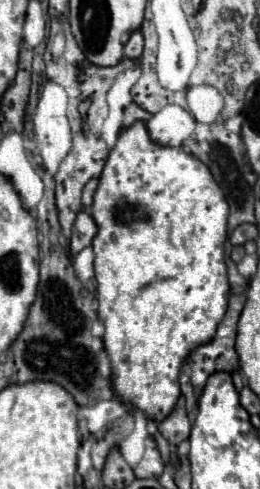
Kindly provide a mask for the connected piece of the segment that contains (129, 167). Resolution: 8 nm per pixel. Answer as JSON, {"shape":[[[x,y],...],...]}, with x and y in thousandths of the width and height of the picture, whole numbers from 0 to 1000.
{"shape":[[[515,249],[508,258],[477,262],[454,278],[446,299],[423,307],[415,327],[400,335],[400,348],[385,356],[385,376],[369,384],[362,397],[362,417],[354,417],[354,446],[377,462],[377,479],[354,491],[354,507],[362,507],[362,552],[369,552],[369,593],[377,593],[377,650],[392,654],[408,679],[400,679],[400,712],[423,728],[431,740],[431,761],[438,761],[438,798],[500,826],[531,830],[569,855],[585,859],[631,859],[685,810],[692,810],[692,781],[685,781],[685,765],[692,765],[692,748],[700,736],[731,724],[738,712],[754,712],[762,703],[785,703],[792,695],[808,695],[808,687],[823,687],[823,671],[838,667],[838,658],[862,650],[869,642],[869,626],[877,626],[877,560],[869,560],[869,540],[862,540],[862,491],[869,491],[869,450],[877,450],[877,417],[869,405],[854,401],[854,389],[838,384],[831,368],[808,360],[808,348],[792,344],[792,335],[777,335],[754,319],[731,319],[708,311],[708,303],[669,303],[669,299],[615,299],[600,294],[577,274],[562,270],[562,254],[554,249]]]}

